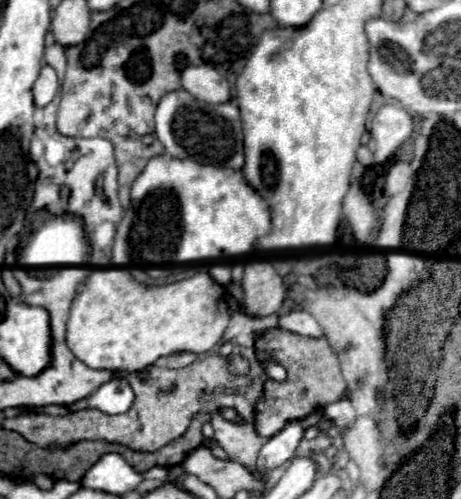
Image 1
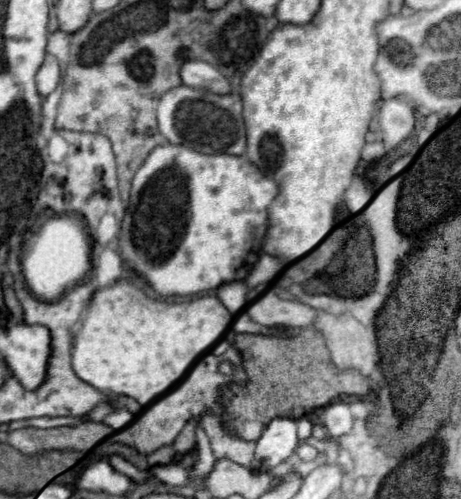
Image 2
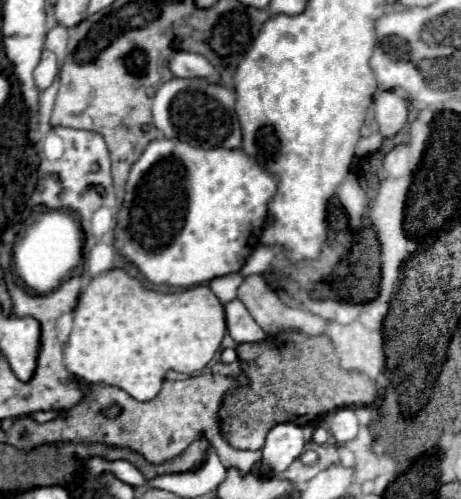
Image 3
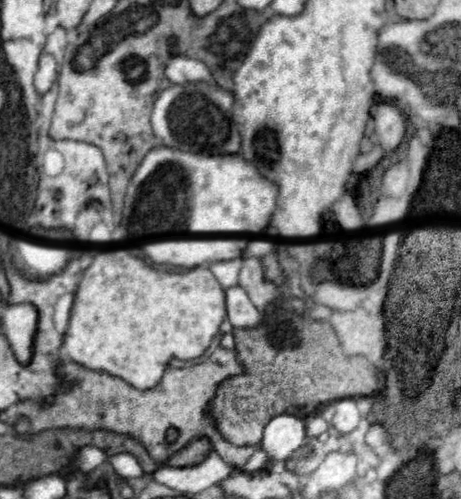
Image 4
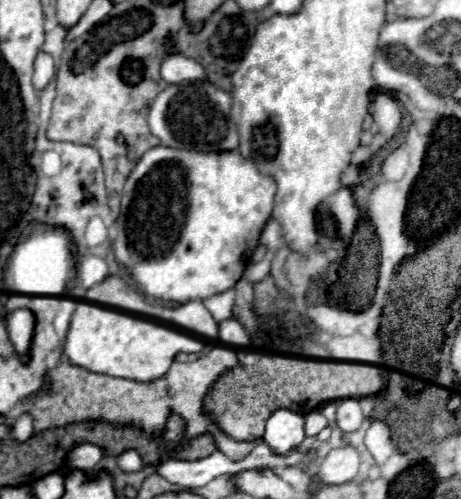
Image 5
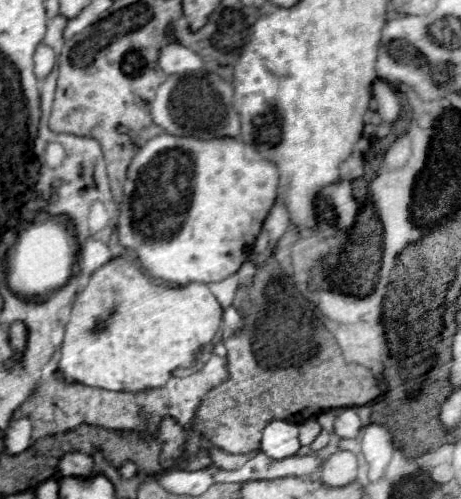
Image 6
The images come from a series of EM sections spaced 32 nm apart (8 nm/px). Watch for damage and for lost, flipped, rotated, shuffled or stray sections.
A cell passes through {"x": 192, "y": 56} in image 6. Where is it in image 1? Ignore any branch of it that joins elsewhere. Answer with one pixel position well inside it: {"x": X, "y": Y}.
{"x": 203, "y": 81}

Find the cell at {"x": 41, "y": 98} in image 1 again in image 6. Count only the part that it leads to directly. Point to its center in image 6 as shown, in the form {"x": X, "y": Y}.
{"x": 45, "y": 57}

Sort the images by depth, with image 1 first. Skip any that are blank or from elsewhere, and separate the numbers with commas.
1, 2, 3, 4, 5, 6

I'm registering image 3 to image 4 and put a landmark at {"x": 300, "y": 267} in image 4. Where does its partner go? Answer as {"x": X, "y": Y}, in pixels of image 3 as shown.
{"x": 299, "y": 282}

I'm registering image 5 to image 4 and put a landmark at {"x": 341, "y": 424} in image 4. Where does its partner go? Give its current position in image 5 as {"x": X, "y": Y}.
{"x": 342, "y": 424}

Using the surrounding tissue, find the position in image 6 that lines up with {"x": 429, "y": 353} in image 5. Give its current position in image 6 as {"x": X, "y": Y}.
{"x": 432, "y": 342}

